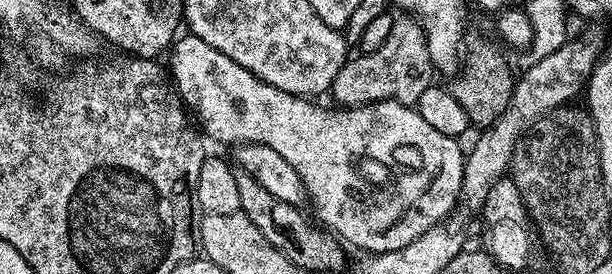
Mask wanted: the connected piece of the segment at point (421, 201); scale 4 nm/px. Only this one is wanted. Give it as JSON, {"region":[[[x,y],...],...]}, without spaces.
{"region":[[[188,32],[182,33],[174,41],[168,51],[168,58],[167,70],[171,75],[172,85],[175,87],[182,103],[194,115],[196,115],[195,113],[201,114],[202,120],[205,121],[206,131],[204,130],[204,133],[206,135],[209,133],[217,142],[233,142],[232,144],[258,142],[267,148],[275,148],[275,152],[279,152],[279,156],[283,156],[283,160],[287,160],[287,164],[291,164],[291,168],[295,168],[295,172],[299,172],[299,180],[303,180],[303,188],[308,201],[310,203],[313,201],[313,206],[317,209],[318,216],[321,217],[319,219],[320,225],[339,236],[342,243],[348,244],[350,247],[352,247],[351,245],[358,246],[361,252],[375,254],[382,254],[388,250],[398,250],[407,244],[411,244],[420,234],[427,232],[438,222],[445,221],[458,205],[461,197],[461,185],[463,184],[463,168],[465,167],[465,154],[463,153],[463,146],[462,150],[460,146],[462,143],[458,139],[443,136],[443,132],[435,132],[435,128],[431,128],[431,124],[427,124],[427,120],[423,120],[423,116],[419,116],[419,112],[413,106],[405,106],[401,102],[372,102],[366,106],[350,106],[328,110],[325,106],[316,106],[313,103],[316,101],[310,100],[308,97],[288,94],[263,80],[259,80],[254,74],[247,72],[247,68],[235,64],[235,60],[231,60],[231,56],[223,56],[223,52],[211,48],[211,44],[203,44],[203,40],[199,40],[199,36]]]}

